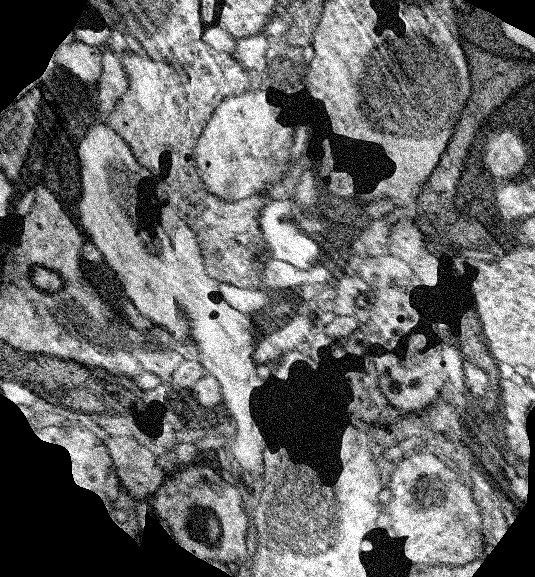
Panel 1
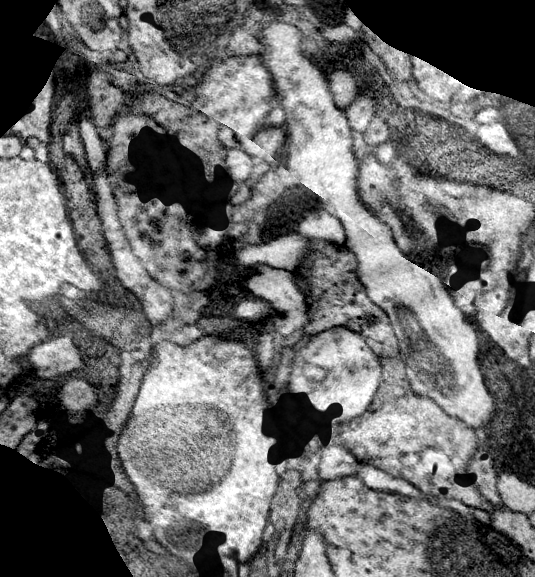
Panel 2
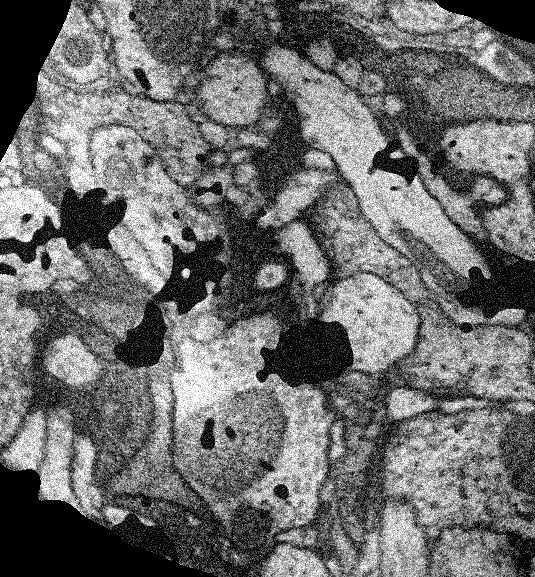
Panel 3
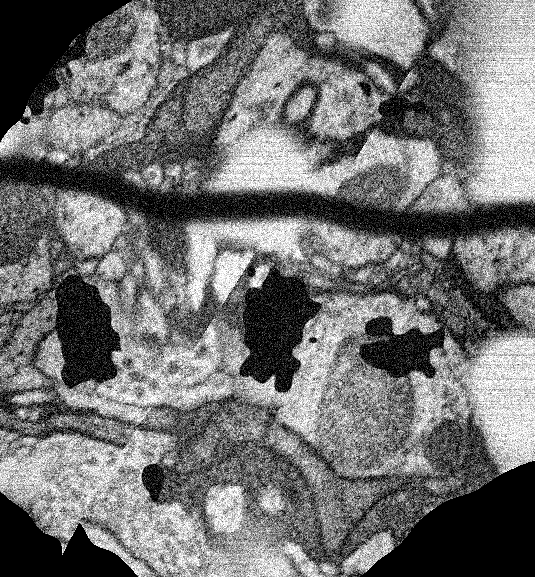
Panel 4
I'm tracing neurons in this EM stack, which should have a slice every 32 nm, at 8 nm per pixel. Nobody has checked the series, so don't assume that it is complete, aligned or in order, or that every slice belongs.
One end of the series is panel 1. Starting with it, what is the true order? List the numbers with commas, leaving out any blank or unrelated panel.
1, 2, 4, 3

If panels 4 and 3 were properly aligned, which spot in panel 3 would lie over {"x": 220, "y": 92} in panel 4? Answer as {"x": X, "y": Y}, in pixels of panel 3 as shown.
{"x": 476, "y": 103}

